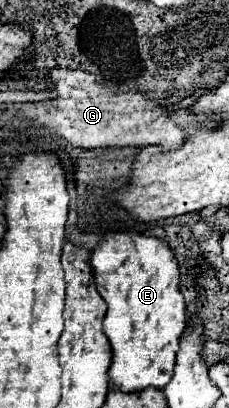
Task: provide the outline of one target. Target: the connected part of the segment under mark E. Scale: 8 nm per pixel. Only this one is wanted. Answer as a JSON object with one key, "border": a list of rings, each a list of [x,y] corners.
{"border":[[[110,233],[104,237],[90,257],[98,293],[108,303],[104,317],[104,333],[112,345],[112,367],[108,371],[110,383],[122,391],[142,391],[146,387],[164,389],[174,375],[174,359],[178,341],[186,327],[186,301],[180,293],[178,261],[164,239],[134,233]]]}

